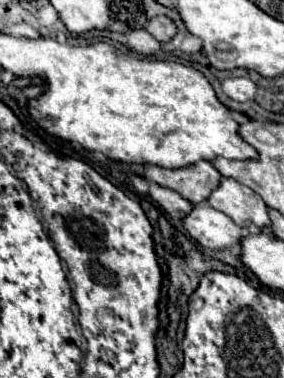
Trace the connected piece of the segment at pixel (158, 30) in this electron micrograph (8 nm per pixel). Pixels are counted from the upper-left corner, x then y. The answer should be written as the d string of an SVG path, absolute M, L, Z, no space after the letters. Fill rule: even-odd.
M154 16L148 20L144 30L148 30L158 42L168 42L176 34L176 24L168 16Z

